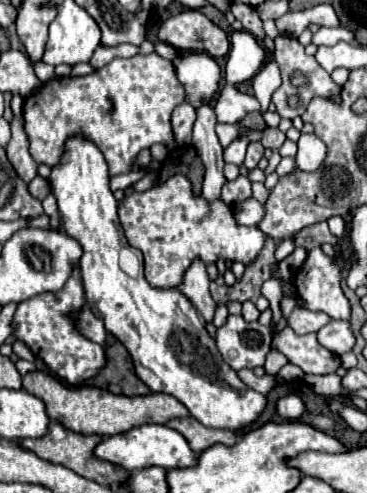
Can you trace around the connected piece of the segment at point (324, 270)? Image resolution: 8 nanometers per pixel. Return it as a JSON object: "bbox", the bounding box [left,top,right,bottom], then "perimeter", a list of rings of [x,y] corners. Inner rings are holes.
{"bbox":[293,247,351,321],"perimeter":[[[313,247],[313,249],[307,251],[307,257],[305,257],[303,265],[297,269],[297,273],[293,277],[295,295],[311,311],[323,311],[331,319],[349,321],[349,317],[351,317],[351,303],[347,301],[347,297],[345,297],[345,293],[341,289],[343,275],[345,275],[345,267],[343,267],[341,253],[337,257],[329,257],[327,255],[321,255],[321,249],[319,247]]]}

